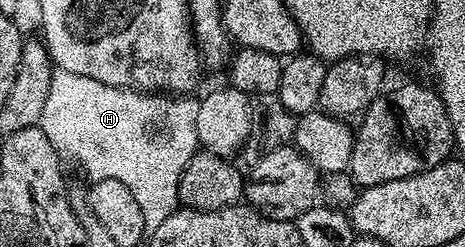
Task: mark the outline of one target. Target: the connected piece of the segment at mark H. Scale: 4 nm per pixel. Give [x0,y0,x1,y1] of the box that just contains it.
[39,69,199,223]

